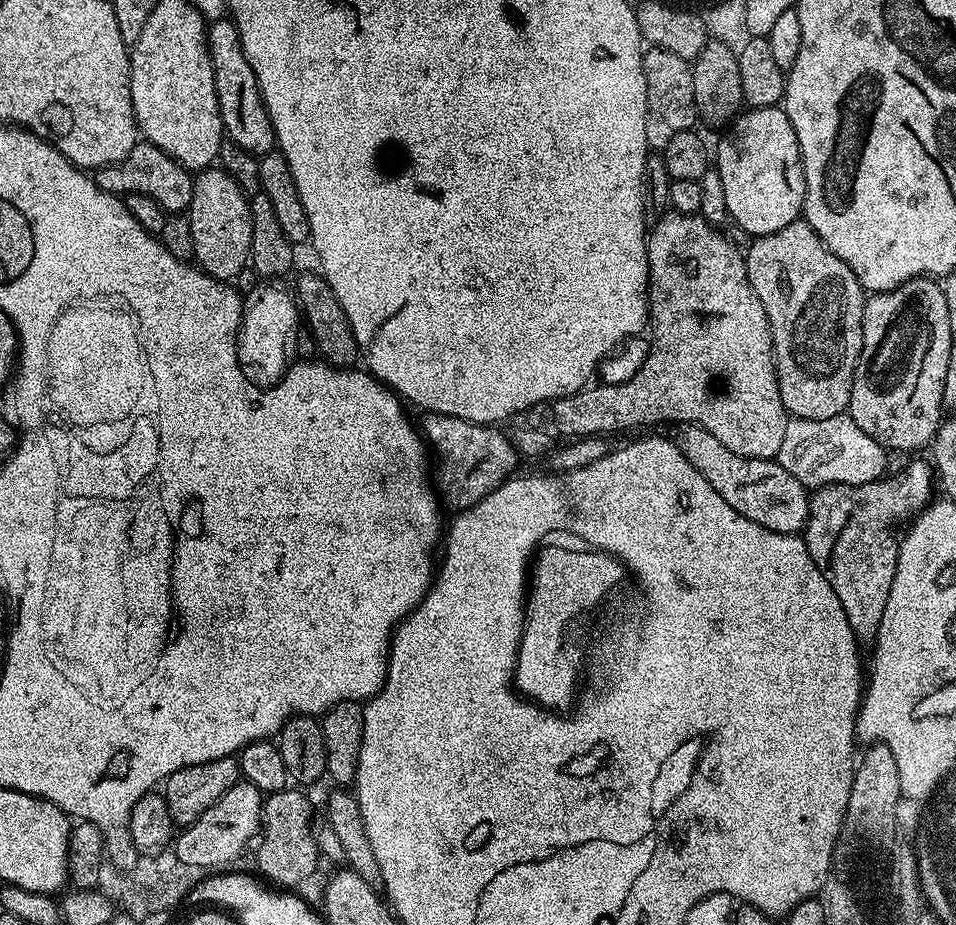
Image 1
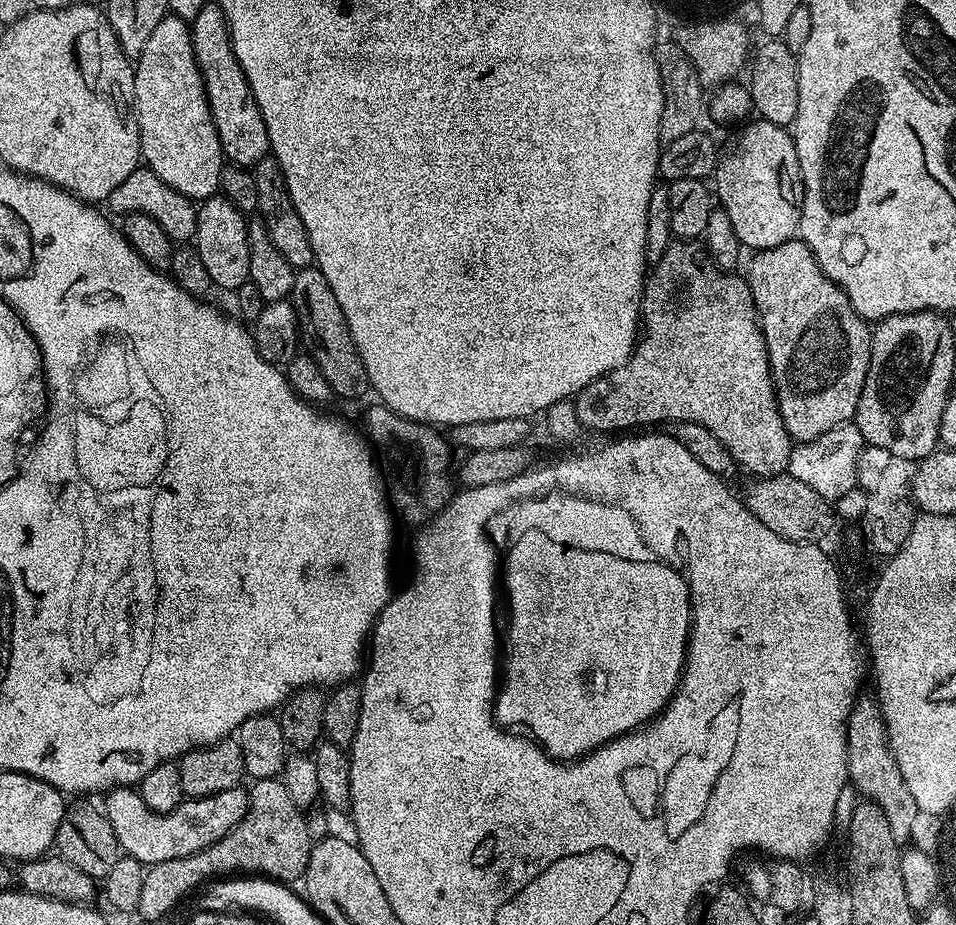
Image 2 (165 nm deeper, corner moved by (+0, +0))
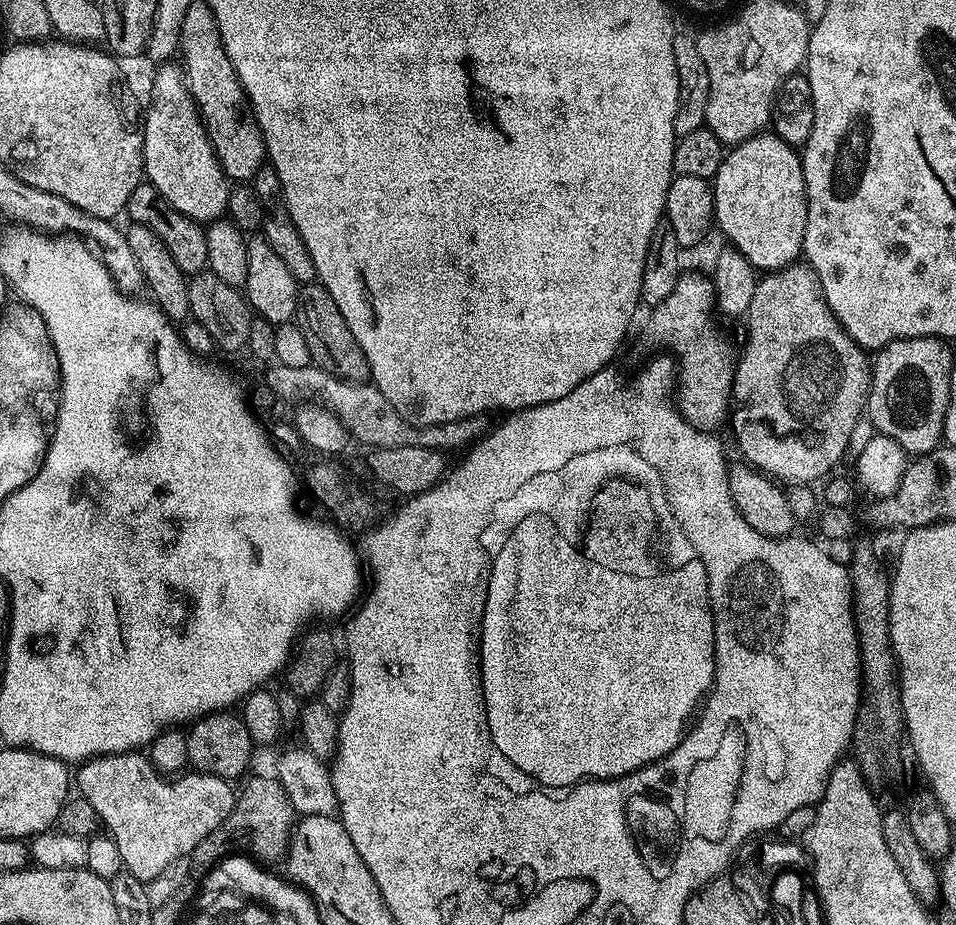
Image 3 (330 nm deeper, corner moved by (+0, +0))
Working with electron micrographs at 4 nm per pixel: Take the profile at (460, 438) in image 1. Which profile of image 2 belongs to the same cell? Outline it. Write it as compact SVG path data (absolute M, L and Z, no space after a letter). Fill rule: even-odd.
M374 402L364 416L363 431L373 445L398 448L404 459L410 460L414 480L406 487L400 486L390 494L390 508L395 517L406 524L422 526L429 522L448 504L454 488L451 488L451 447L445 435L438 434L435 427L406 419L390 410L385 404ZM376 443L376 444L375 444ZM450 449L450 450L449 450ZM449 476L449 478L448 478Z

